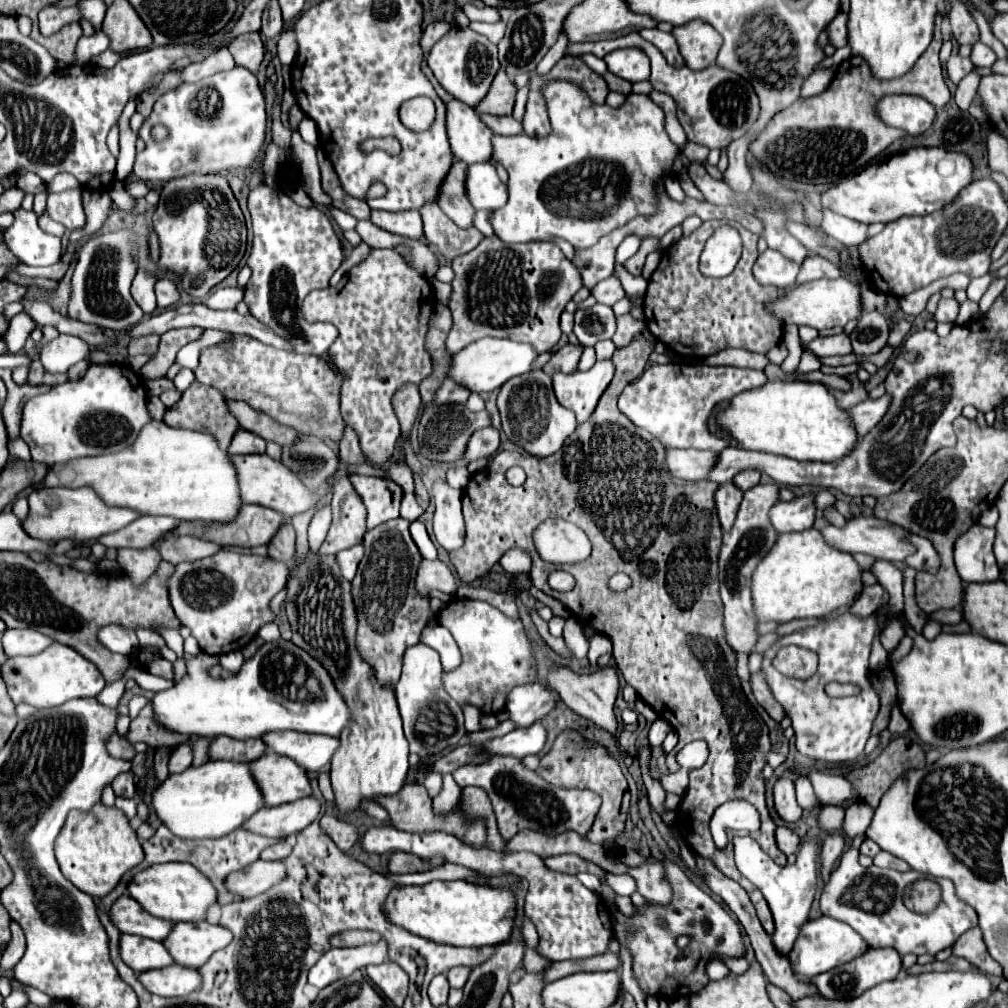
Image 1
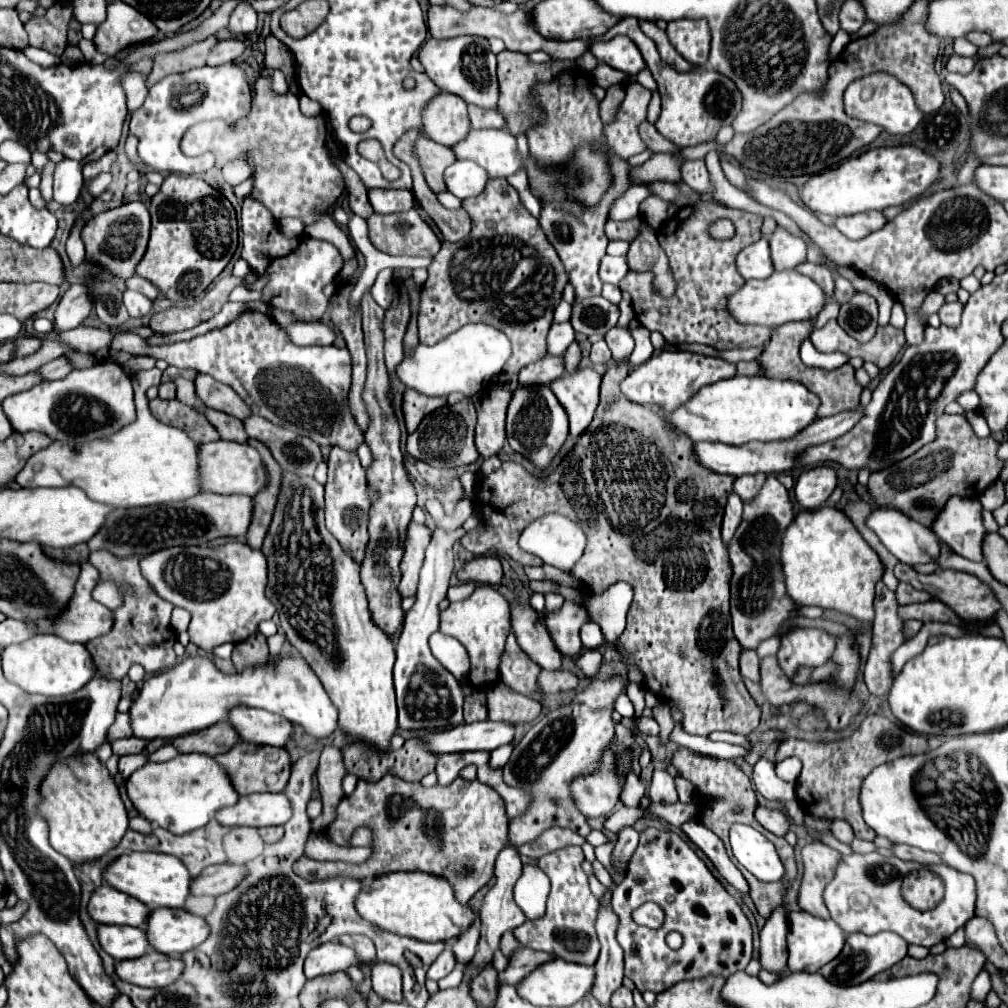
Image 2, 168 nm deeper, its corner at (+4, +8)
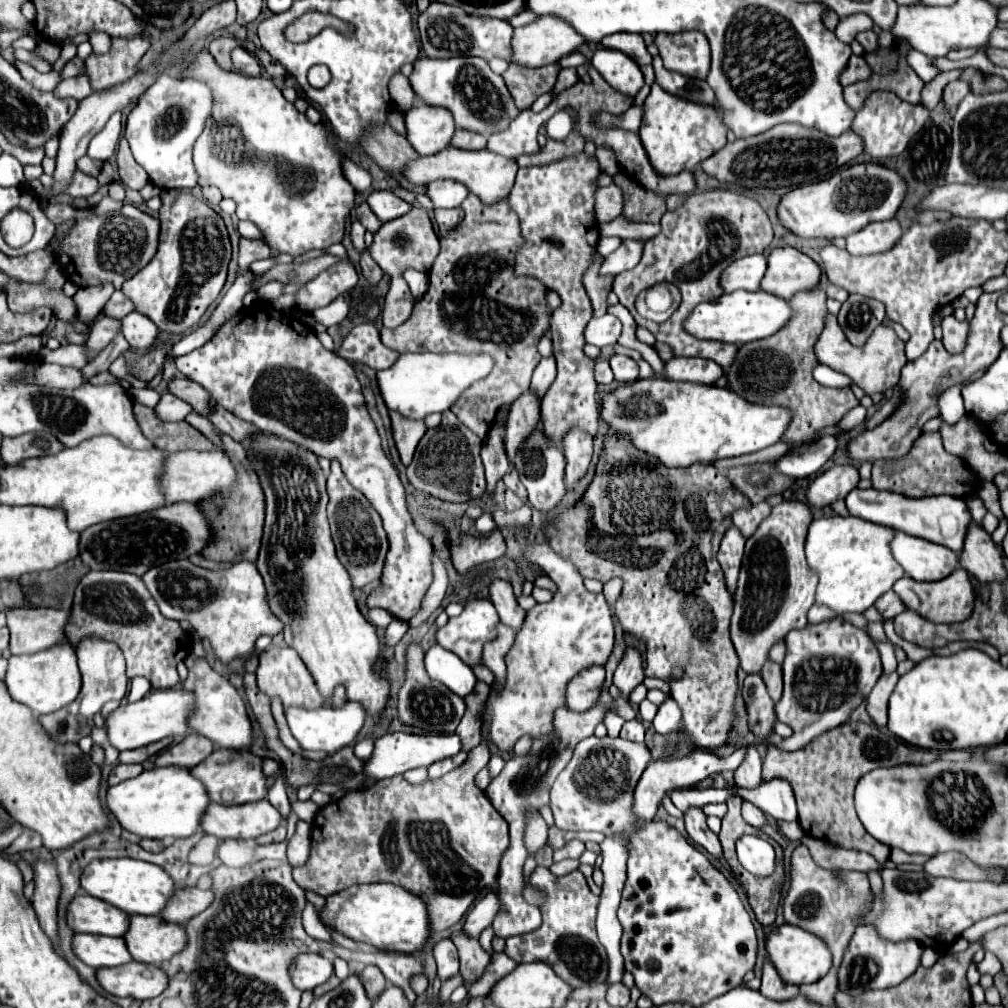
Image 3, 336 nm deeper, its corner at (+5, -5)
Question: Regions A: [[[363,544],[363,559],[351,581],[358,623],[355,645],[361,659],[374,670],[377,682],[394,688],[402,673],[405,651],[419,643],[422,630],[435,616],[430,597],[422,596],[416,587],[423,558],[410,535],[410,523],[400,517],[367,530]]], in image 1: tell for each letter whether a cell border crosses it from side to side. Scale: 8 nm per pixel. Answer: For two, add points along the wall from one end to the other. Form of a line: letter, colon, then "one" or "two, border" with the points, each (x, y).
A: one

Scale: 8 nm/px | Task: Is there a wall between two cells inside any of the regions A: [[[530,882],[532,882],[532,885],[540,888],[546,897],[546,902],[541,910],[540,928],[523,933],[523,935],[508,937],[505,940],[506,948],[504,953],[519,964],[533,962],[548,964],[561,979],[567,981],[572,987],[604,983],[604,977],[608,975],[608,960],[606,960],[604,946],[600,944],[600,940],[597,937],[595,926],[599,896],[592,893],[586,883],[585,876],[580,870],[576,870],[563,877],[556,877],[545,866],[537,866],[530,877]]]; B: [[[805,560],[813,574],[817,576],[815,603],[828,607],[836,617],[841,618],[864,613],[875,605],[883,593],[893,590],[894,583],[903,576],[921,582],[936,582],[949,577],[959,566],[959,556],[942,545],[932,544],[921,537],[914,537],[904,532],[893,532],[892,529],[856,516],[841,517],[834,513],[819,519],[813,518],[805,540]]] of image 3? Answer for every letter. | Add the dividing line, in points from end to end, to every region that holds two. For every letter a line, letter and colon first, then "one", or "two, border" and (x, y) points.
A: one
B: two, border (893, 532), (888, 542), (888, 548), (893, 559), (905, 575)

